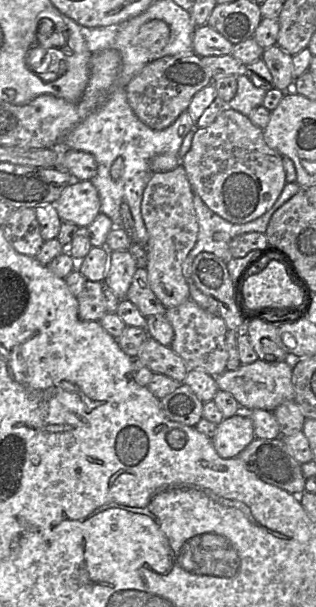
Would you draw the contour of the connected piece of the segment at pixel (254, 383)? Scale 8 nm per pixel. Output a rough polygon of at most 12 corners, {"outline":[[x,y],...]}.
{"outline":[[256,360],[215,377],[241,411],[294,400],[292,361]]}

